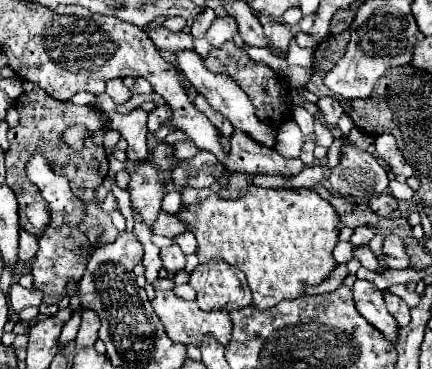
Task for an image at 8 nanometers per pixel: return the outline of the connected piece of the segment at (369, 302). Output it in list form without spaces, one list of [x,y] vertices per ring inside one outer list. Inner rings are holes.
[[[356,280],[354,284],[354,298],[356,308],[360,314],[392,344],[398,342],[398,322],[394,316],[386,310],[386,302],[382,296],[382,290],[376,288],[376,284],[368,280]]]

